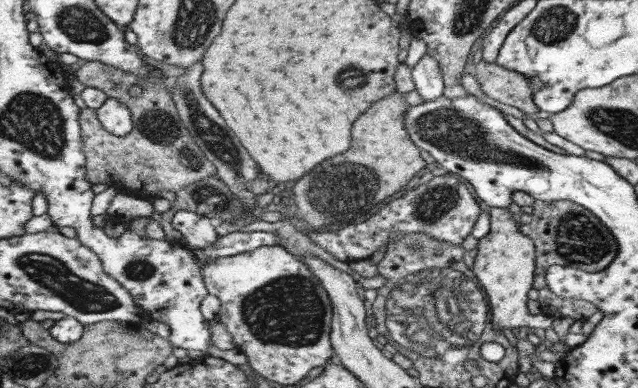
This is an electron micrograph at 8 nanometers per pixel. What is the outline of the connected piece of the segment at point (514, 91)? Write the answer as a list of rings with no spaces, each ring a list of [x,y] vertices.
[[[483,59],[474,64],[471,74],[479,83],[479,88],[485,96],[507,106],[513,106],[523,114],[538,112],[532,101],[531,89],[522,74],[503,68],[495,64],[495,61],[488,63]]]

